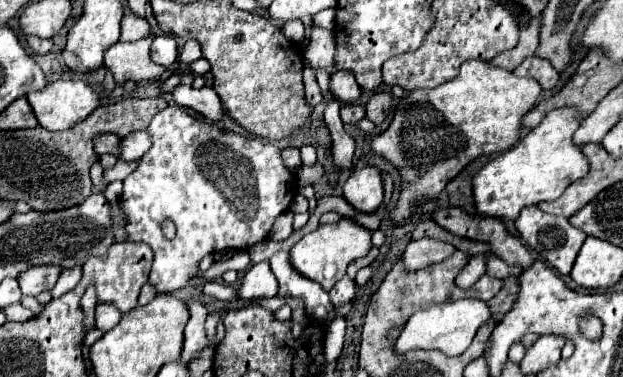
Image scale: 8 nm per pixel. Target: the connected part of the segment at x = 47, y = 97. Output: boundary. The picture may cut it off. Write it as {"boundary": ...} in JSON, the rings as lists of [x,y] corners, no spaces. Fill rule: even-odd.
{"boundary":[[[58,80],[26,98],[46,130],[74,128],[100,106],[98,94],[82,80]]]}

